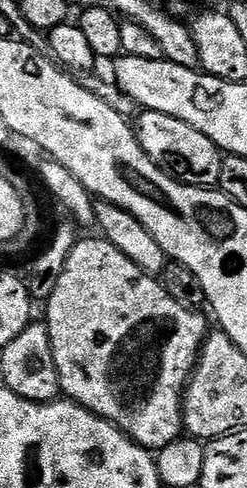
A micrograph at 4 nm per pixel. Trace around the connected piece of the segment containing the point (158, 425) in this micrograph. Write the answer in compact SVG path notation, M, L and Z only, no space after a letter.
M100 236L94 238L82 237L73 246L73 251L67 256L67 264L55 284L55 290L51 293L47 305L44 307L44 325L49 328L49 339L51 340L51 352L55 356L55 368L59 372L61 381L61 394L70 402L78 402L83 408L87 408L95 416L110 422L112 426L118 426L125 431L127 437L133 442L144 446L150 452L162 450L167 444L171 444L183 434L183 419L181 416L181 404L185 393L185 386L193 370L197 366L197 355L201 352L201 345L205 343L207 325L201 312L189 310L183 304L171 300L164 285L154 275L145 274L143 268L131 264L115 244Z

